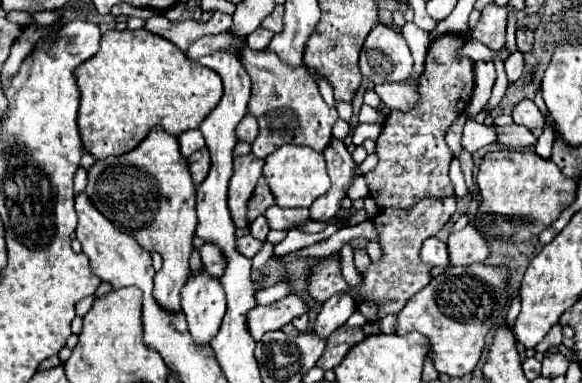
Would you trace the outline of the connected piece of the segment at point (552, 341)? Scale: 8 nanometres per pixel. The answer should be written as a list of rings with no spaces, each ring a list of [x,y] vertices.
[[[554,325],[550,329],[550,333],[544,337],[544,341],[536,347],[538,353],[546,353],[550,347],[558,347],[562,343],[562,327],[560,325]]]

